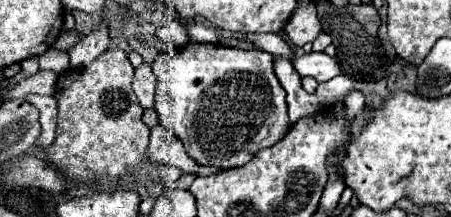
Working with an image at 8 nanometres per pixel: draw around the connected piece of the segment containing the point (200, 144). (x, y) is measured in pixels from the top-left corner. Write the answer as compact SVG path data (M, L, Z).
M187 43L159 53L151 67L157 77L155 111L159 115L159 123L181 139L187 155L199 165L219 169L241 167L249 163L257 151L273 147L291 129L285 89L275 75L273 55L267 51L245 51L237 47L223 47L219 43Z

